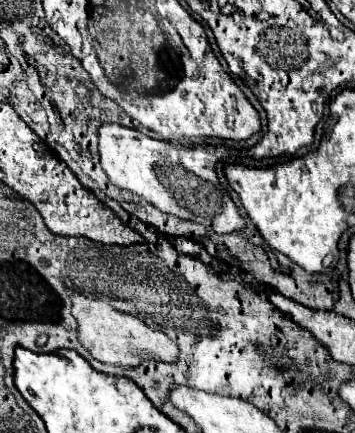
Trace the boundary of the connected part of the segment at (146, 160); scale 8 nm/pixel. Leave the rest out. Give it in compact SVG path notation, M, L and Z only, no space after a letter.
M120 124L100 126L98 140L100 164L114 186L142 196L160 212L198 222L212 228L216 234L232 234L246 228L246 222L240 216L230 194L226 190L216 190L216 162L220 162L216 146L174 146L170 142L152 140L142 132L124 128Z

